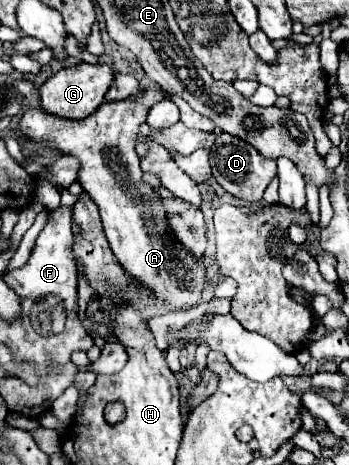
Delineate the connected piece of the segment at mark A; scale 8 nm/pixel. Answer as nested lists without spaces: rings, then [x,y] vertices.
[[[146,89],[138,101],[132,95],[124,101],[102,103],[86,119],[66,119],[50,115],[42,107],[24,107],[18,129],[30,141],[80,161],[78,181],[100,209],[104,233],[118,263],[126,273],[144,283],[150,295],[168,303],[172,309],[186,309],[200,305],[204,267],[174,237],[168,237],[166,209],[162,209],[150,185],[142,181],[140,159],[134,149],[138,127],[146,121],[146,111],[158,101],[162,101],[162,91]]]

